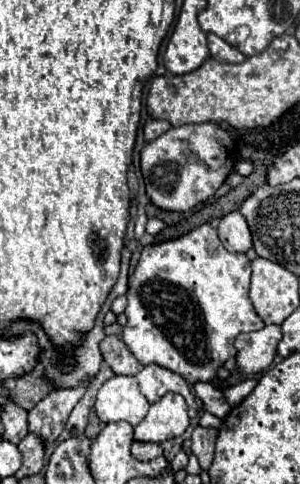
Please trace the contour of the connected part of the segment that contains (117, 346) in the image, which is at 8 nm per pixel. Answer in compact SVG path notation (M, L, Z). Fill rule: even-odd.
M109 335L99 343L103 361L113 369L115 375L137 375L143 365L133 357L133 353L127 349L127 345L117 337Z

